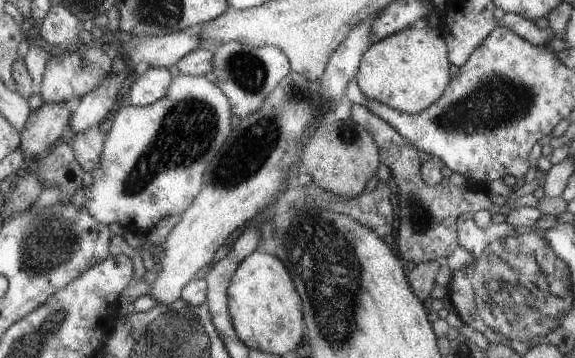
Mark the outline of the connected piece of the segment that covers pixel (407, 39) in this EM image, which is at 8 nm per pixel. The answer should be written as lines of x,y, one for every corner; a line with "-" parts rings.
417,24
371,45
362,56
355,78
367,99
379,101
402,113
417,114
431,106
444,92
455,73
448,59
445,35
437,27

